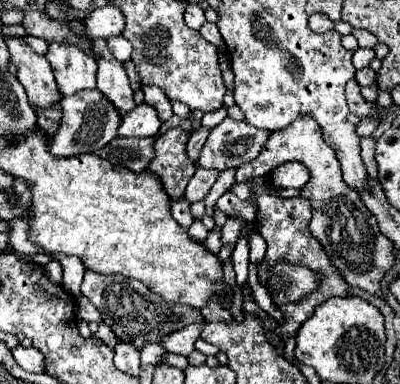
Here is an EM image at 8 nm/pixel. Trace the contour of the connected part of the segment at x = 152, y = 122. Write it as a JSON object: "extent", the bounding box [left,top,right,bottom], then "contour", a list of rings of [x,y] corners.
{"extent":[119,103,161,139],"contour":[[[143,103],[123,115],[121,125],[119,125],[119,135],[143,139],[143,137],[157,135],[159,127],[161,127],[161,121],[159,121],[155,109],[151,105]]]}

